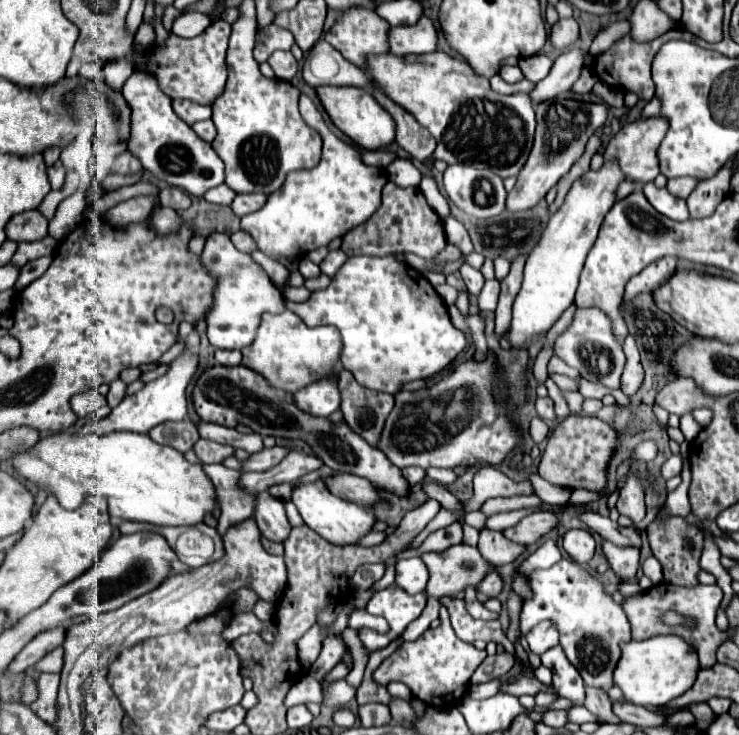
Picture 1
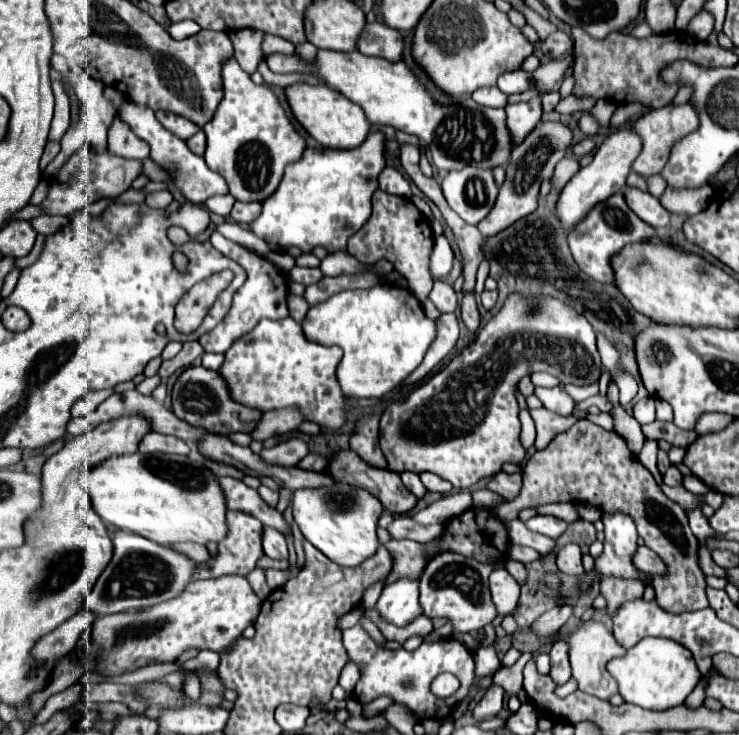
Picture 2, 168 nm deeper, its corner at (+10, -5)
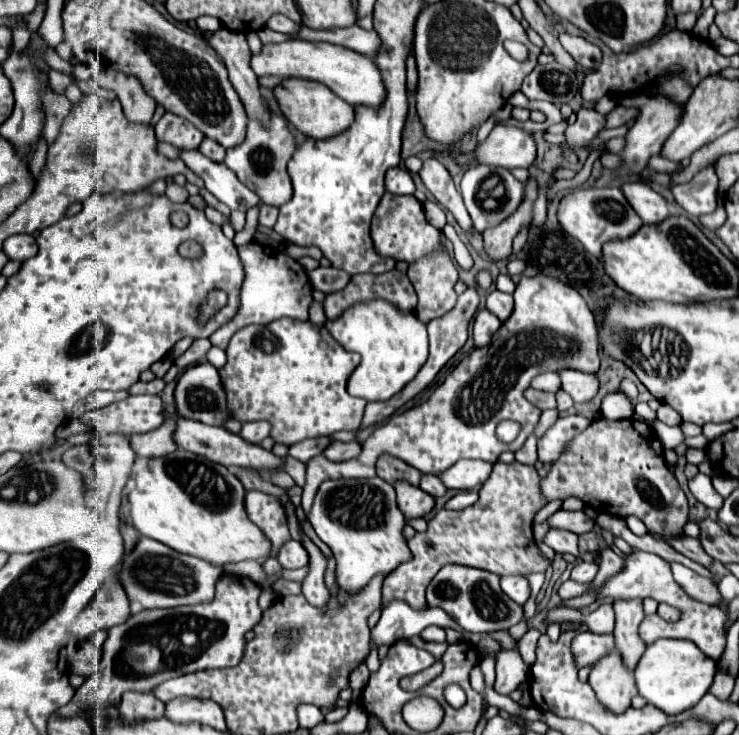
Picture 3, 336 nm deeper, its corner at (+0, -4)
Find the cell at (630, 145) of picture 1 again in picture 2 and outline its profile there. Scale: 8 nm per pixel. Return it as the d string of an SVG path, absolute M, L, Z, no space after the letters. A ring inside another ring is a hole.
M682 103L682 105L666 105L662 109L652 109L650 113L646 113L644 117L640 117L638 121L632 123L632 127L642 135L642 143L644 149L638 155L638 159L634 161L632 169L644 177L650 177L654 173L660 173L670 157L670 151L674 147L674 143L682 141L684 137L688 137L692 131L698 129L698 113L692 107L692 103Z

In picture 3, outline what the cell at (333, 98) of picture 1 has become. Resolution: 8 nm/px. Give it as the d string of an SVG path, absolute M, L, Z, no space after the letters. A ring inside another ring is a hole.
M286 78L286 80L282 80L280 86L274 88L274 94L280 104L282 114L308 138L326 140L326 138L346 132L346 128L350 128L350 124L354 124L354 116L356 116L354 106L340 100L340 96L330 92L330 88L326 88L324 84L318 84L316 80Z

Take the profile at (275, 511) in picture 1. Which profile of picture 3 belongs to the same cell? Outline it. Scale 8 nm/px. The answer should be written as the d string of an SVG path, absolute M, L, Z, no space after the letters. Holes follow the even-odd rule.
M288 540L278 552L278 562L282 568L302 568L308 564L308 552L298 540Z

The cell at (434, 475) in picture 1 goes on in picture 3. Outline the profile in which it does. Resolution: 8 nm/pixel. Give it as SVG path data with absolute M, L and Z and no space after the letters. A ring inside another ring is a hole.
M460 460L452 468L438 474L438 478L444 482L446 488L456 490L472 490L476 486L482 486L482 482L490 476L492 466L488 462L480 460Z

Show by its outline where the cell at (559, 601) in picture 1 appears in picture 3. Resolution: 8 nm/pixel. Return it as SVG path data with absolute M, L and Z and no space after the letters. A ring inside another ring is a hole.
M616 650L592 664L590 684L598 694L598 700L612 712L624 712L636 694L632 670L626 668Z

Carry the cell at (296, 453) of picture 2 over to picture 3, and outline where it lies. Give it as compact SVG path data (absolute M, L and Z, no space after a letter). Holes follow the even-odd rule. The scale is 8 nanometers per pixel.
M308 438L298 444L292 444L288 454L300 462L308 462L310 458L322 454L322 450L330 444L330 438Z

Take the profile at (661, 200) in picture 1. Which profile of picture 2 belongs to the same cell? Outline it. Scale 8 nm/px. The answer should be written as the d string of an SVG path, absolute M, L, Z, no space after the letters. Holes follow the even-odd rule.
M626 187L624 189L624 199L628 207L650 227L654 229L664 229L670 223L670 213L662 207L662 203L652 197L648 191Z

